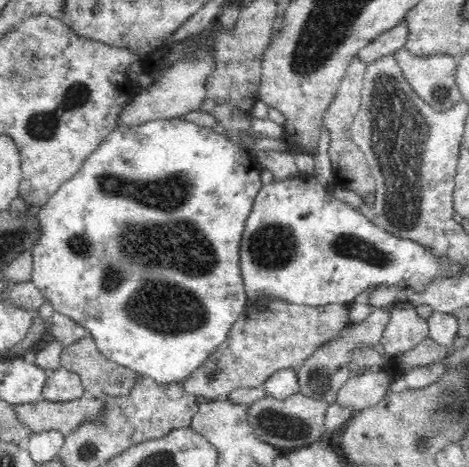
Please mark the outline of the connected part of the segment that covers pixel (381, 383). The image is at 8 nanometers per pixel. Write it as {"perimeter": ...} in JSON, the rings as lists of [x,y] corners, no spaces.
{"perimeter":[[[384,369],[354,373],[346,380],[346,384],[343,384],[342,388],[338,390],[336,402],[342,406],[353,408],[354,412],[364,410],[365,408],[372,408],[372,406],[376,406],[386,396],[390,384],[388,374],[386,374]]]}

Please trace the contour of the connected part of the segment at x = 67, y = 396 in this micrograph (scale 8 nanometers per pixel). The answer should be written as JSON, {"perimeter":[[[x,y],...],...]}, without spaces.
{"perimeter":[[[67,368],[48,372],[41,397],[54,402],[66,402],[84,397],[84,387],[80,376]]]}

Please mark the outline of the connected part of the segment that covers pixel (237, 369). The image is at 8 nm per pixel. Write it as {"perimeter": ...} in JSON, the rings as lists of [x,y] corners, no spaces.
{"perimeter":[[[262,298],[256,301],[248,299],[244,309],[242,317],[216,352],[182,382],[186,392],[200,400],[216,400],[226,398],[238,388],[258,388],[282,368],[297,369],[318,347],[351,324],[349,305],[338,303],[308,306],[277,298]]]}

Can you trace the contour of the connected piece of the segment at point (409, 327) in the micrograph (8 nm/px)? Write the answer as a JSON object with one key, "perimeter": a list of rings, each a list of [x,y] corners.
{"perimeter":[[[410,301],[396,303],[393,309],[381,340],[386,361],[412,350],[429,337],[427,320],[418,316],[415,306]]]}

